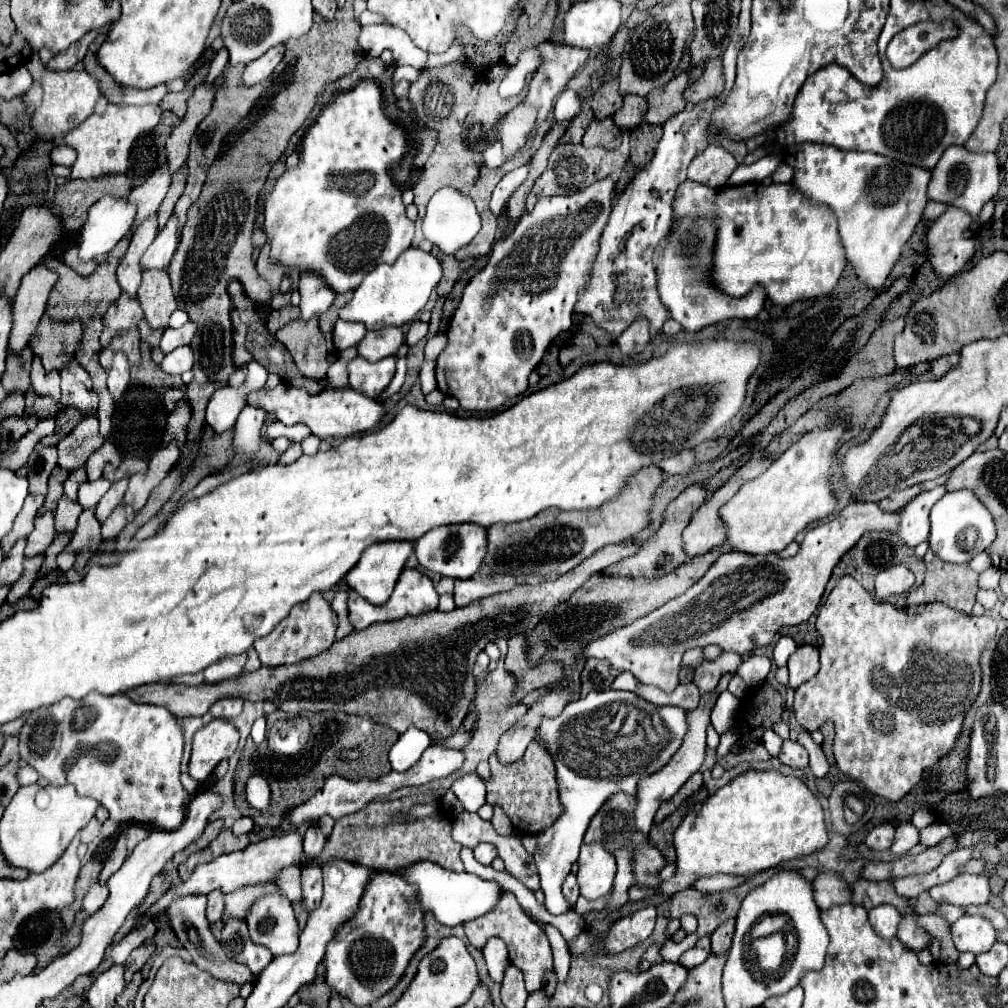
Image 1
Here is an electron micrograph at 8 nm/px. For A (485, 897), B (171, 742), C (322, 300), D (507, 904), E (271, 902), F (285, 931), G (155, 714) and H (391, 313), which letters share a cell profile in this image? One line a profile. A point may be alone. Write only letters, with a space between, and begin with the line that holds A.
A
B G
C
D
E F
H

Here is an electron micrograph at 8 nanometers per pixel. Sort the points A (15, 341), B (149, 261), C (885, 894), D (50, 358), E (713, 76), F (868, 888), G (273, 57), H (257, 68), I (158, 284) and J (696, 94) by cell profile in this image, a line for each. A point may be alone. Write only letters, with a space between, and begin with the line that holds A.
A
B
C F
D
E J
G H
I

